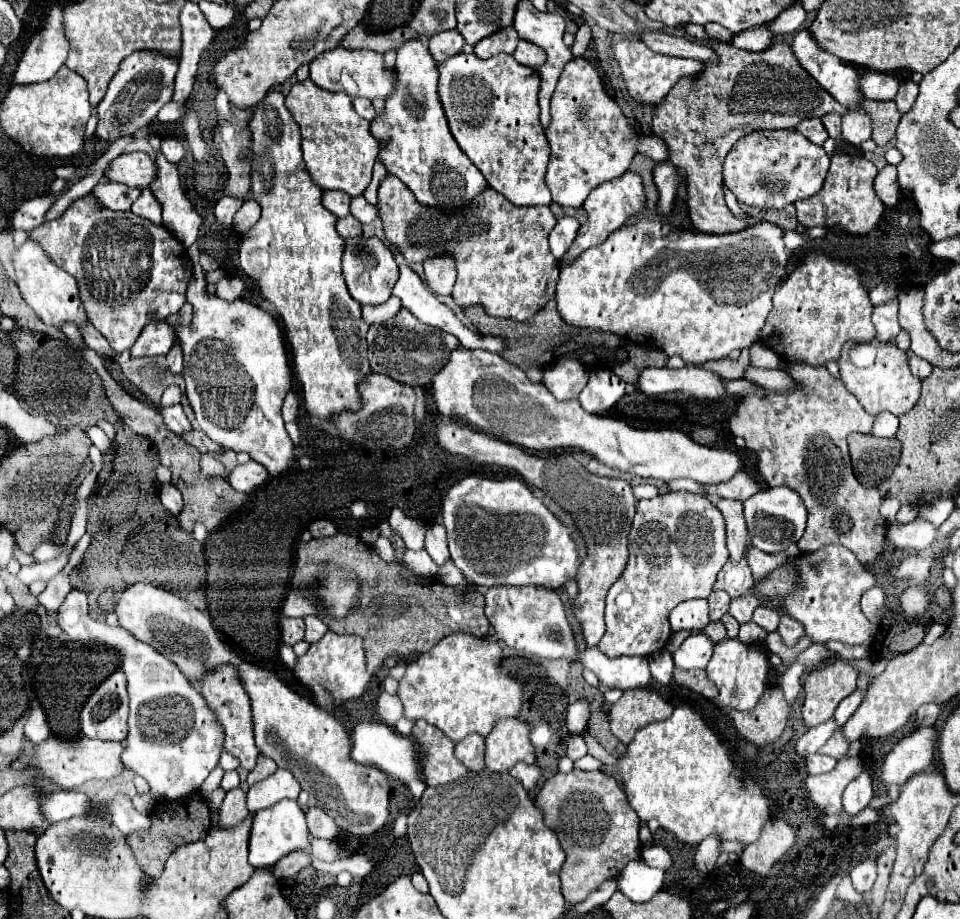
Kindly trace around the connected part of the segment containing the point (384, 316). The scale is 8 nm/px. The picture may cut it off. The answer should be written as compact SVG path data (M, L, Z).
M391 296L387 302L383 304L365 304L363 306L363 320L367 324L383 324L385 320L389 320L391 316L395 316L401 308L401 300L397 300L397 296Z

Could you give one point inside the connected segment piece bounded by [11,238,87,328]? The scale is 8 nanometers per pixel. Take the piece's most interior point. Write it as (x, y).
(50, 291)

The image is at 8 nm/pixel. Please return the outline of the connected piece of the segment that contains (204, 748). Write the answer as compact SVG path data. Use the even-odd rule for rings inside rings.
M71 590L57 612L57 622L69 640L95 638L97 644L107 644L123 654L123 670L129 695L129 734L121 762L125 768L143 776L155 798L177 800L199 790L209 772L219 764L223 752L223 728L209 708L205 696L191 686L179 668L149 644L133 640L123 628L107 628L89 616L87 596L81 590Z

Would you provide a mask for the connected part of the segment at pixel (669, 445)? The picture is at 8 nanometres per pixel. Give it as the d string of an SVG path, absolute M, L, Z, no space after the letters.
M453 350L449 362L433 378L433 398L443 416L459 418L509 444L527 450L579 448L611 468L641 478L659 478L663 482L691 478L701 484L719 484L741 470L735 452L701 446L679 430L631 428L623 420L585 412L577 400L561 402L545 384L533 384L519 366L491 352Z

